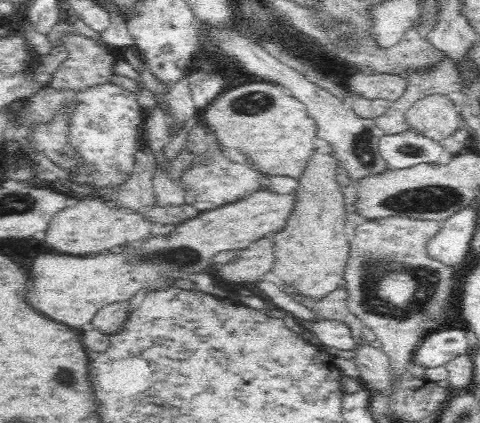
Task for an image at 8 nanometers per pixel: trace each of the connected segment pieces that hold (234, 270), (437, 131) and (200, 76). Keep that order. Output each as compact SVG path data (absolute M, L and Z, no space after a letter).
M272 236L251 242L238 258L220 268L220 274L232 283L258 282L269 277L275 262L275 244Z
M432 94L416 100L406 110L405 118L411 128L436 141L446 139L463 124L458 106L444 94Z
M194 72L186 75L194 107L201 112L208 107L225 84L222 76L216 73Z

